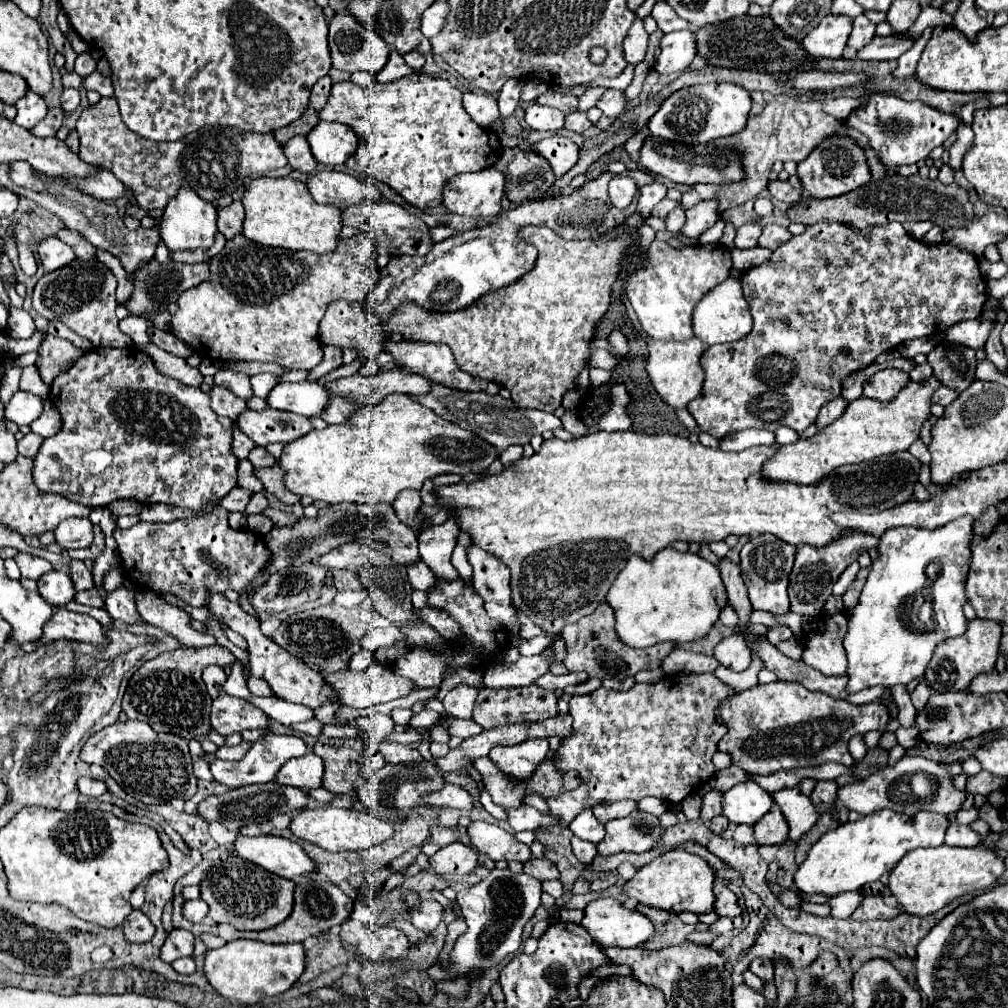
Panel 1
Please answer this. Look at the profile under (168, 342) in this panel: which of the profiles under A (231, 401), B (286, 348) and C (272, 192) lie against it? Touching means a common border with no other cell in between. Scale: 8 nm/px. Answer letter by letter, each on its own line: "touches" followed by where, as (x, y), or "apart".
A: apart
B: touches (180, 339)
C: apart

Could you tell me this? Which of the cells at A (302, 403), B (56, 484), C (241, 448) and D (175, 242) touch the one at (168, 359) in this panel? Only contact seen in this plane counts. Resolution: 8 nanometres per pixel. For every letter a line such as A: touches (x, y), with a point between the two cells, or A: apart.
A: apart
B: touches (167, 375)
C: apart
D: apart

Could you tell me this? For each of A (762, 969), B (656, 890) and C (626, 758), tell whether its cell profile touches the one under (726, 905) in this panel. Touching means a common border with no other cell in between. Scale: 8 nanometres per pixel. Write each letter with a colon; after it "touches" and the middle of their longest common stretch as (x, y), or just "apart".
A: apart
B: touches (714, 895)
C: apart

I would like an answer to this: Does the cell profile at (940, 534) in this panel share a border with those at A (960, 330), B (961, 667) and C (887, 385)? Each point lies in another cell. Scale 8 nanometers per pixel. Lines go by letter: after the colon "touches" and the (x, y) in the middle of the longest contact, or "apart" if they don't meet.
A: apart
B: touches (943, 641)
C: apart

